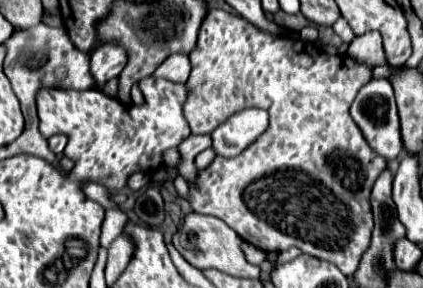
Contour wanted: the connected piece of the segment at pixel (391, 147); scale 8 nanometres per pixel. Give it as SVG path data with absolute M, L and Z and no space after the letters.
M372 79L370 83L366 83L358 91L358 95L350 107L350 115L352 115L354 123L360 127L362 135L366 137L370 147L378 155L382 155L384 159L396 159L402 153L398 109L396 109L396 101L394 101L394 89L388 79Z

